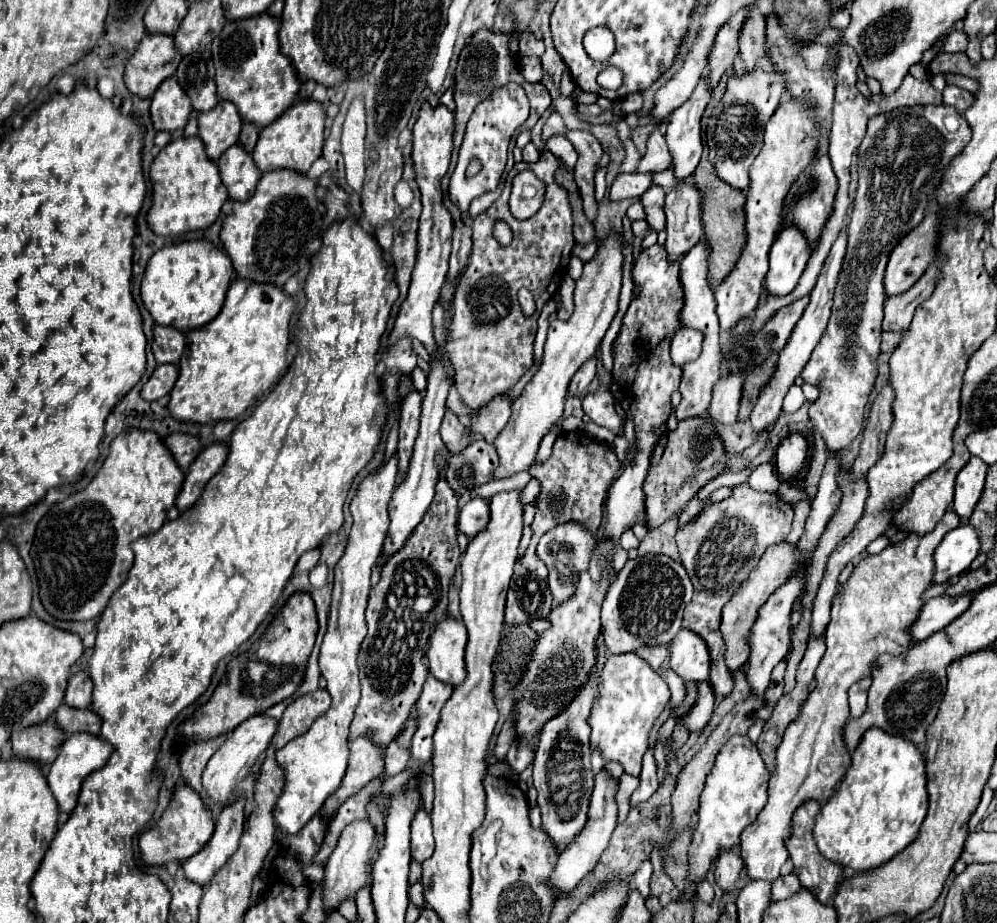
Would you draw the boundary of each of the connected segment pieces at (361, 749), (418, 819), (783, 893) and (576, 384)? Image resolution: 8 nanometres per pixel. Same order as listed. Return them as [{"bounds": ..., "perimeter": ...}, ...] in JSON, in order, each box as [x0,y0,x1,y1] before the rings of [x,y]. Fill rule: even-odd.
[{"bounds":[323,735,385,815],"perimeter":[[[369,735],[353,739],[349,749],[351,749],[351,757],[349,757],[347,773],[345,773],[339,789],[335,793],[331,793],[331,799],[325,801],[325,805],[323,805],[325,815],[333,815],[347,797],[355,795],[371,779],[379,777],[385,767],[385,753],[381,749],[381,745],[371,741]]]},{"bounds":[411,807,433,863],"perimeter":[[[419,807],[411,821],[411,857],[419,863],[433,855],[433,831],[429,813]]]},{"bounds":[773,873,801,901],"perimeter":[[[787,873],[787,875],[779,877],[779,879],[773,883],[773,901],[789,899],[789,897],[795,895],[799,889],[801,889],[801,883],[799,883],[797,875],[795,875],[795,873]]]},{"bounds":[569,363,595,395],"perimeter":[[[583,363],[579,369],[577,369],[577,373],[573,375],[573,379],[571,379],[571,385],[569,385],[569,395],[579,395],[579,393],[583,393],[585,389],[587,389],[587,385],[593,381],[593,377],[595,377],[595,363]]]}]

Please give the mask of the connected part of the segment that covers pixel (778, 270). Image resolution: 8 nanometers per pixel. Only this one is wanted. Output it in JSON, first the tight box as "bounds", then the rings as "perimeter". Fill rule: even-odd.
{"bounds":[763,227,811,295],"perimeter":[[[795,227],[781,229],[769,251],[769,271],[763,283],[767,295],[789,295],[795,289],[801,273],[805,271],[809,257],[811,249],[801,231],[795,231]]]}

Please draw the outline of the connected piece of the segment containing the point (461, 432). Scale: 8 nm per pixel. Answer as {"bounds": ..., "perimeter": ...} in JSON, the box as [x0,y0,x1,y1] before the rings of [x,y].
{"bounds":[441,409,471,453],"perimeter":[[[447,409],[445,419],[443,419],[443,427],[441,427],[441,439],[447,445],[447,449],[451,453],[461,453],[463,447],[471,445],[471,435],[467,431],[467,427]]]}

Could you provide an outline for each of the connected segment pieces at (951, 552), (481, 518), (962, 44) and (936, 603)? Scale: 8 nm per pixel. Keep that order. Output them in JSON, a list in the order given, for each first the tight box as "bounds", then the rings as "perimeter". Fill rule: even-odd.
[{"bounds":[935,523,979,583],"perimeter":[[[969,523],[959,525],[935,551],[935,583],[961,575],[979,555],[979,535]]]},{"bounds":[459,497,489,537],"perimeter":[[[481,497],[469,499],[463,509],[459,511],[459,531],[463,531],[467,537],[475,537],[479,531],[483,531],[489,523],[489,501]]]},{"bounds":[943,31,969,53],"perimeter":[[[951,31],[951,35],[947,35],[943,51],[945,53],[963,53],[969,45],[969,37],[965,31]]]},{"bounds":[911,593,975,641],"perimeter":[[[963,593],[957,597],[941,595],[941,597],[929,599],[923,605],[923,611],[919,613],[919,623],[915,623],[915,627],[911,627],[911,637],[915,641],[923,641],[929,635],[941,631],[971,605],[973,597],[975,597],[975,593]]]}]

